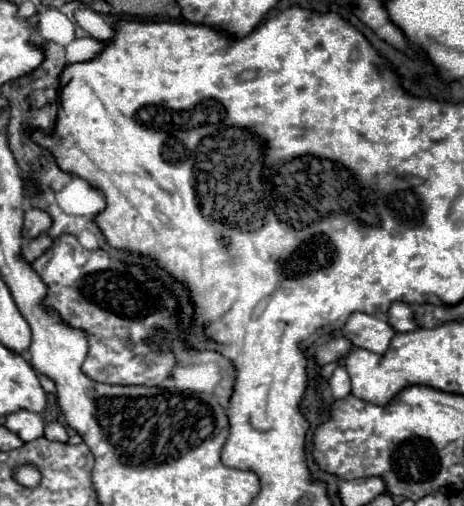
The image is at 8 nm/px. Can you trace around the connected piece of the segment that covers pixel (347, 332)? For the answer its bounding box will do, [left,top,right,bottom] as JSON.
[342,312,396,354]

